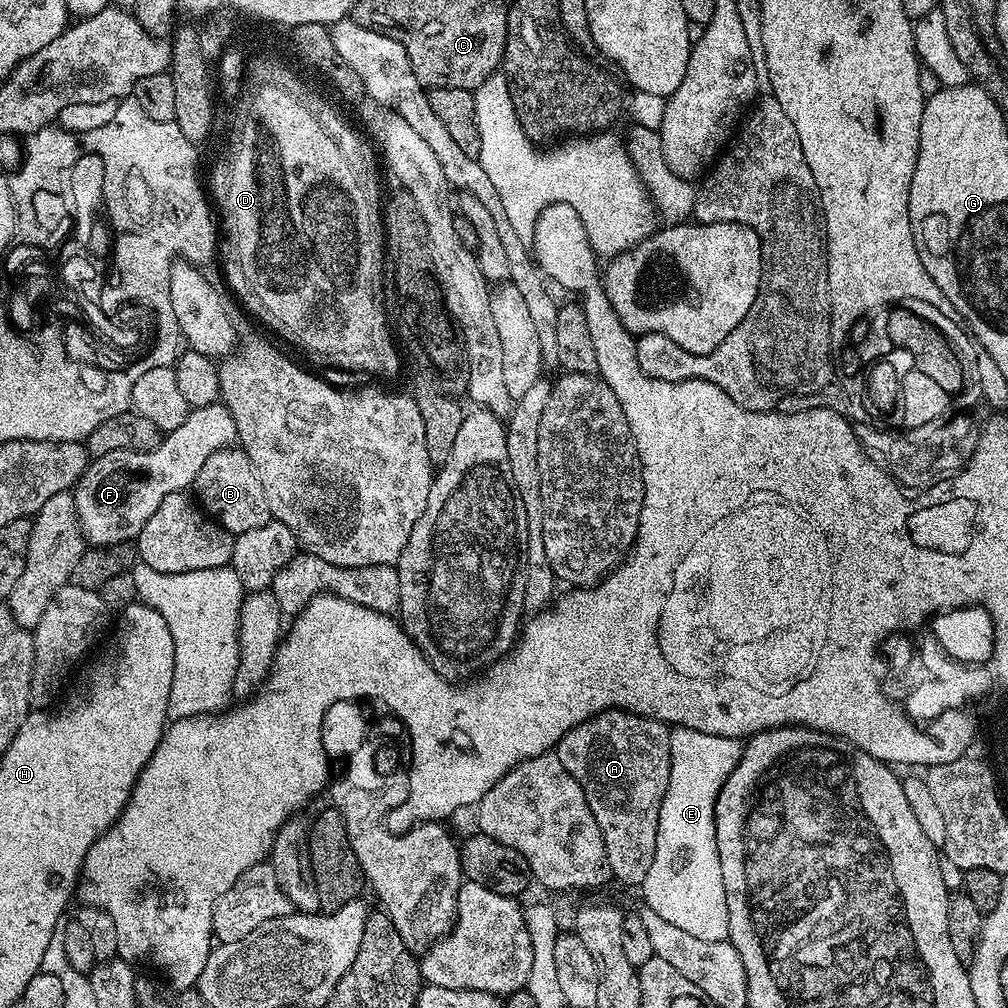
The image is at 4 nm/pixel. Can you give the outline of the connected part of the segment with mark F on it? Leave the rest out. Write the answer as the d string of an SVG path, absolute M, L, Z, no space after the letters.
M217 402L192 408L186 422L178 426L178 430L167 433L161 439L160 447L154 450L139 452L138 450L110 450L110 454L95 457L89 463L87 470L80 475L72 497L76 503L76 513L80 528L84 532L84 539L89 545L117 544L118 542L132 542L137 539L151 515L158 510L162 500L168 494L174 494L178 489L188 490L196 483L198 470L202 470L206 458L214 454L219 448L227 448L236 440L236 423L228 413L223 403Z

